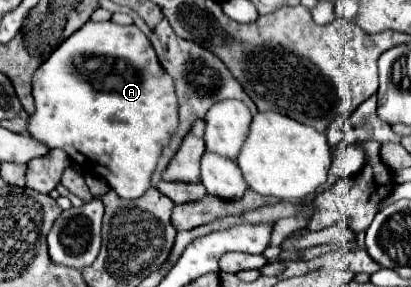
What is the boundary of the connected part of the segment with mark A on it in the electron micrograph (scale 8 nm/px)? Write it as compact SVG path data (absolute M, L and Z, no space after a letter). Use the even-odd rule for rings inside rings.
M87 21L77 33L73 33L73 37L69 37L67 41L63 41L57 51L45 61L45 65L41 65L35 75L33 75L33 97L35 97L35 113L29 119L29 133L31 137L35 137L37 141L43 141L43 145L49 145L51 149L63 149L71 161L75 161L77 165L83 167L83 173L87 175L95 175L99 179L105 179L109 183L109 187L119 193L123 199L135 199L141 197L149 187L151 187L151 175L161 159L161 153L165 149L165 145L169 145L171 137L177 131L177 93L173 89L173 79L169 77L169 73L165 73L165 69L161 69L161 63L157 61L157 53L155 49L149 45L149 39L135 27L135 25L115 25L113 21L103 21L103 23L93 23Z

